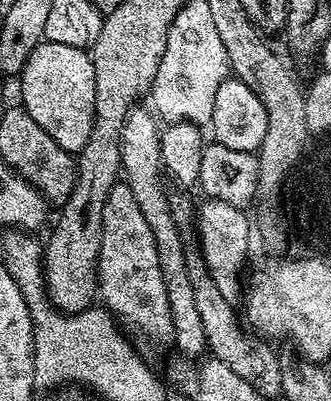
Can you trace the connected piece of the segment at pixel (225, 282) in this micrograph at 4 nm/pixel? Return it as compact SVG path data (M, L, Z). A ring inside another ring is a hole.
M216 198L204 201L204 206L197 210L197 226L199 239L197 245L207 264L207 271L217 288L225 296L225 300L238 303L245 290L245 271L247 253L251 250L251 222L244 211L233 204L225 204Z

